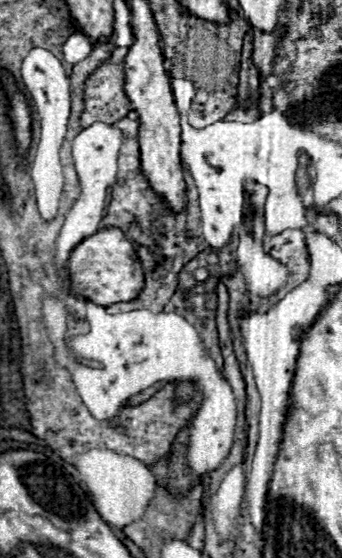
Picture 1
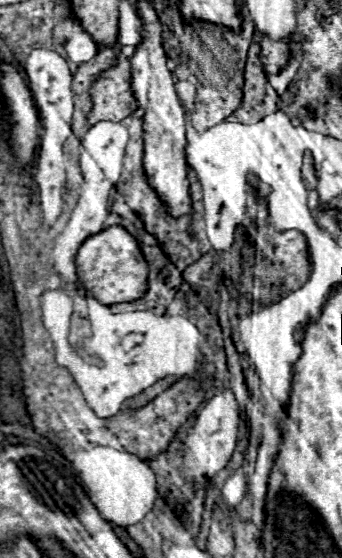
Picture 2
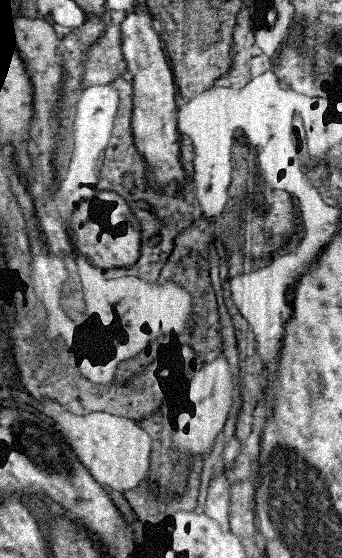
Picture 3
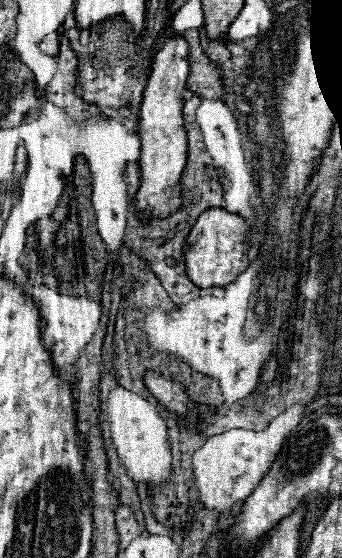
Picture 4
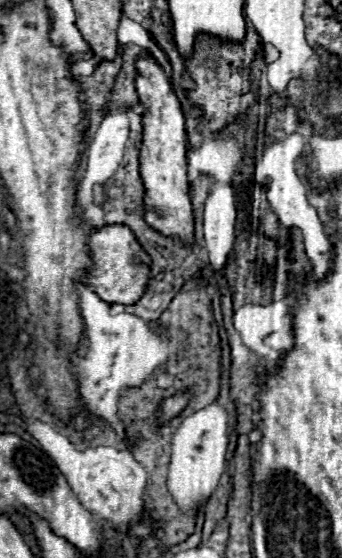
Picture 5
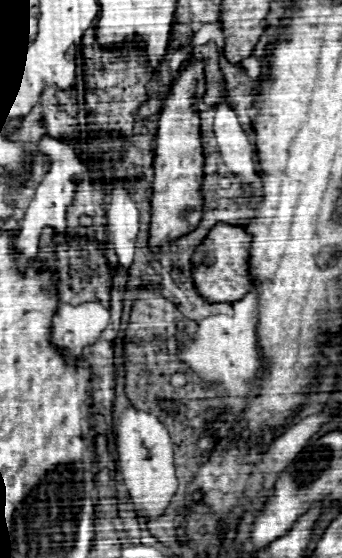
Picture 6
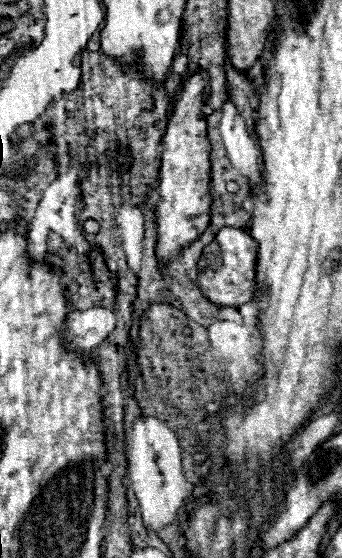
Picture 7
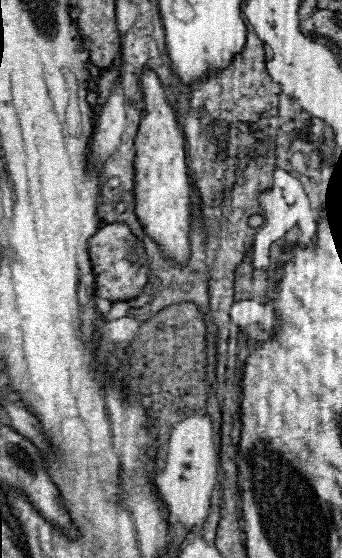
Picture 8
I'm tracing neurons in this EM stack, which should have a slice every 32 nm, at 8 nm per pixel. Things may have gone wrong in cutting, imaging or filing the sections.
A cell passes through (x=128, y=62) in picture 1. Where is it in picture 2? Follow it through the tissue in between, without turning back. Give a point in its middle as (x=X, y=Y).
(x=164, y=121)

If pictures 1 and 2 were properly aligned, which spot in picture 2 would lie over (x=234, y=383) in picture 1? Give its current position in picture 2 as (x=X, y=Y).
(x=238, y=383)

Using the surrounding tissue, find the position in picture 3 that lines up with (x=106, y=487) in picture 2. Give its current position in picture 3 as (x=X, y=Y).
(x=103, y=452)

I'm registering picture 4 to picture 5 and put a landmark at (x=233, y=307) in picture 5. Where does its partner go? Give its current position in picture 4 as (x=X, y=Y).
(x=101, y=296)

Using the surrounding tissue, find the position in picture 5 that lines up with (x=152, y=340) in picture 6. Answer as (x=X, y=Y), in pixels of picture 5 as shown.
(x=189, y=340)

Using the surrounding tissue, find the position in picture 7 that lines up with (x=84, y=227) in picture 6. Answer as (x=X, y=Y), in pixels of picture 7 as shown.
(x=90, y=232)

